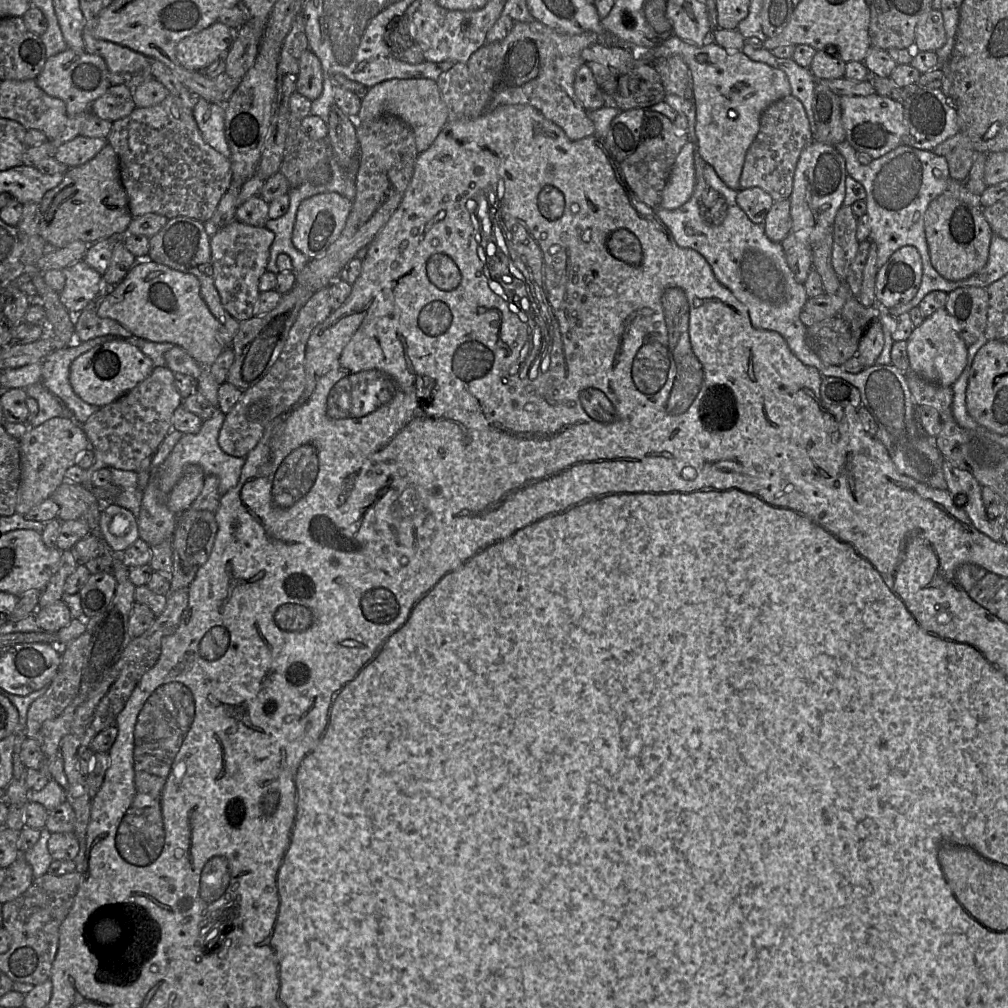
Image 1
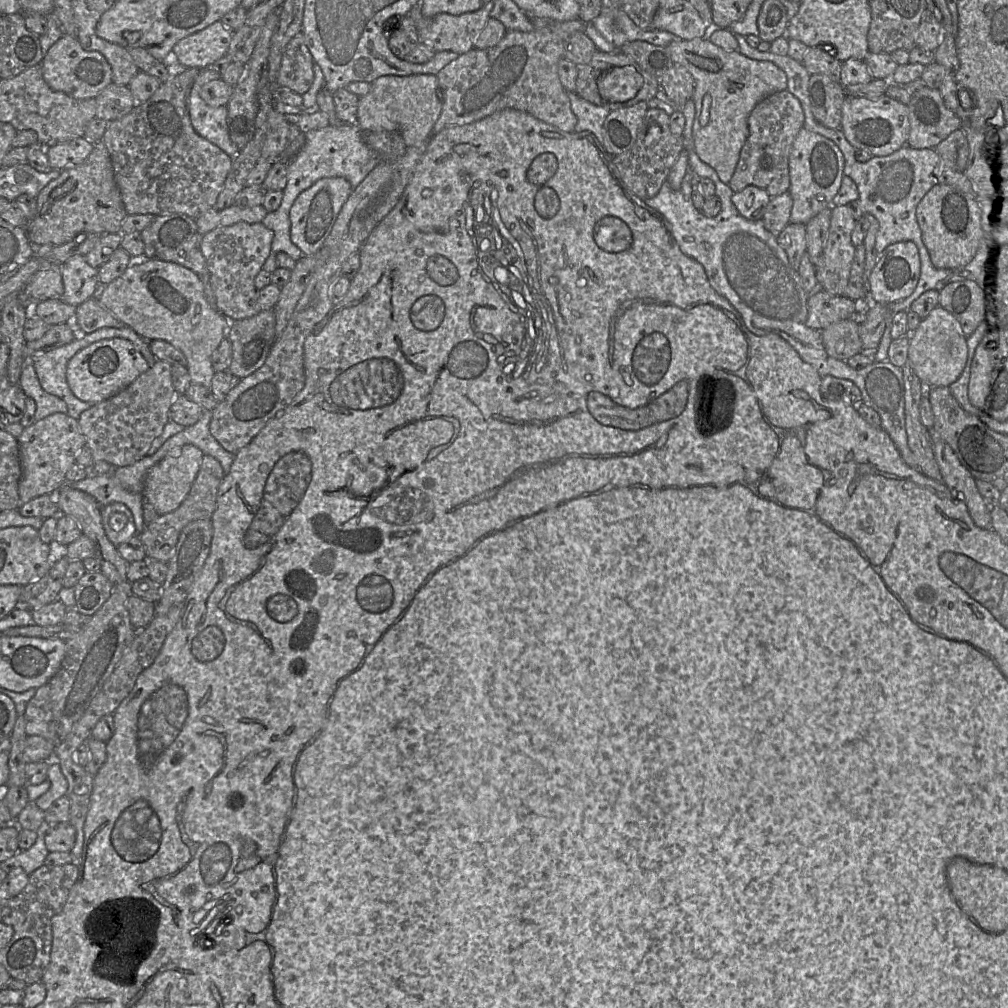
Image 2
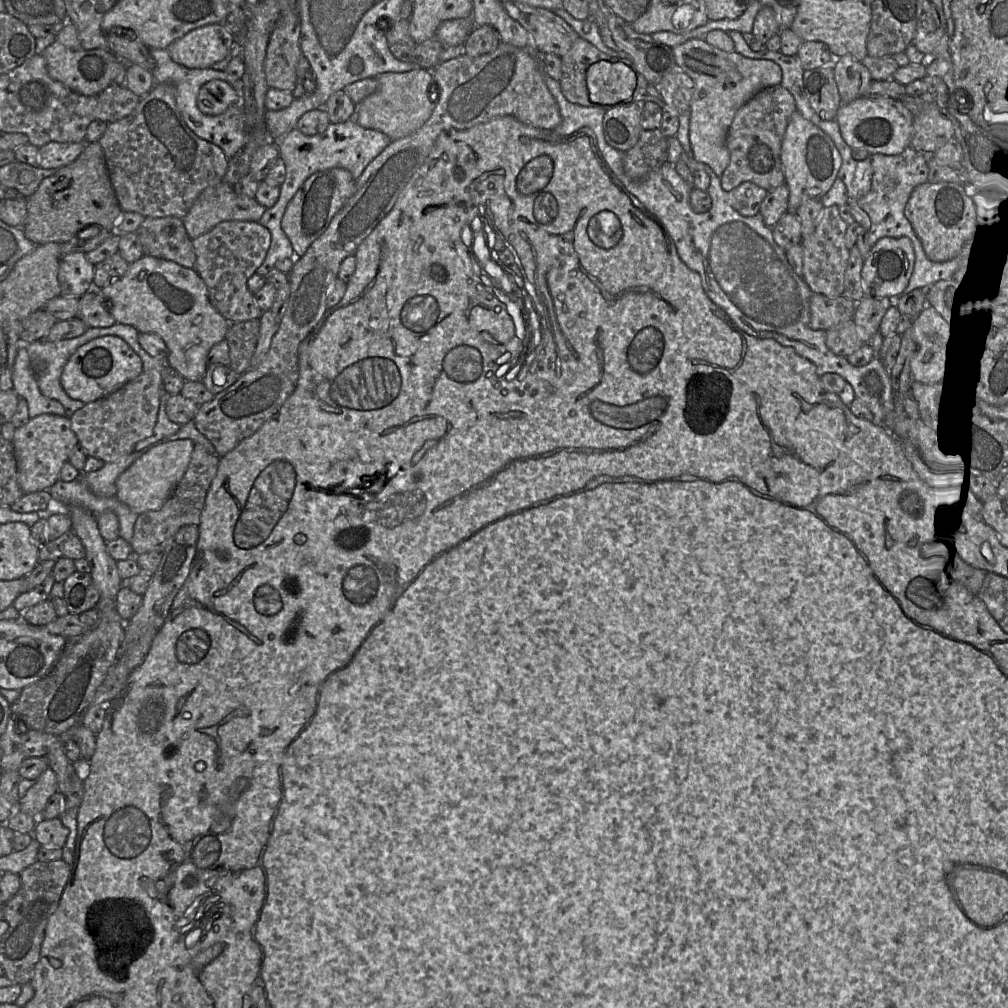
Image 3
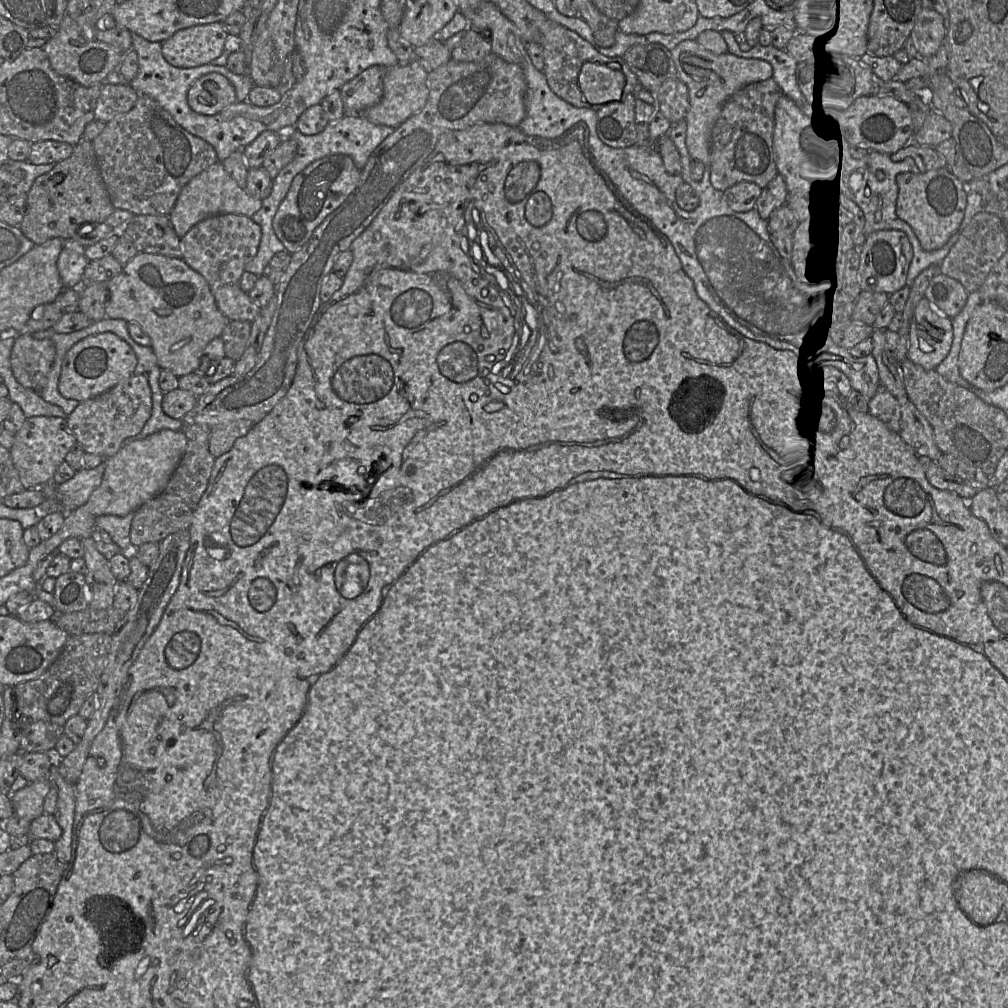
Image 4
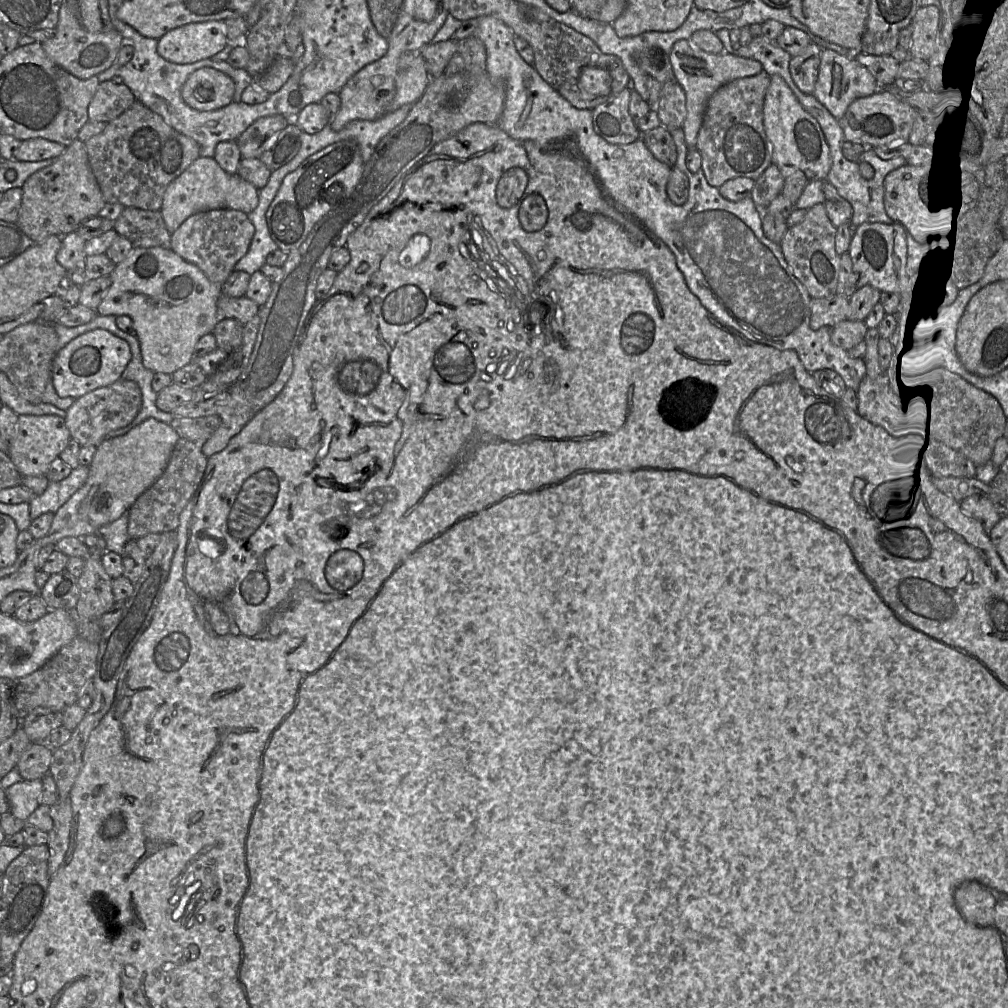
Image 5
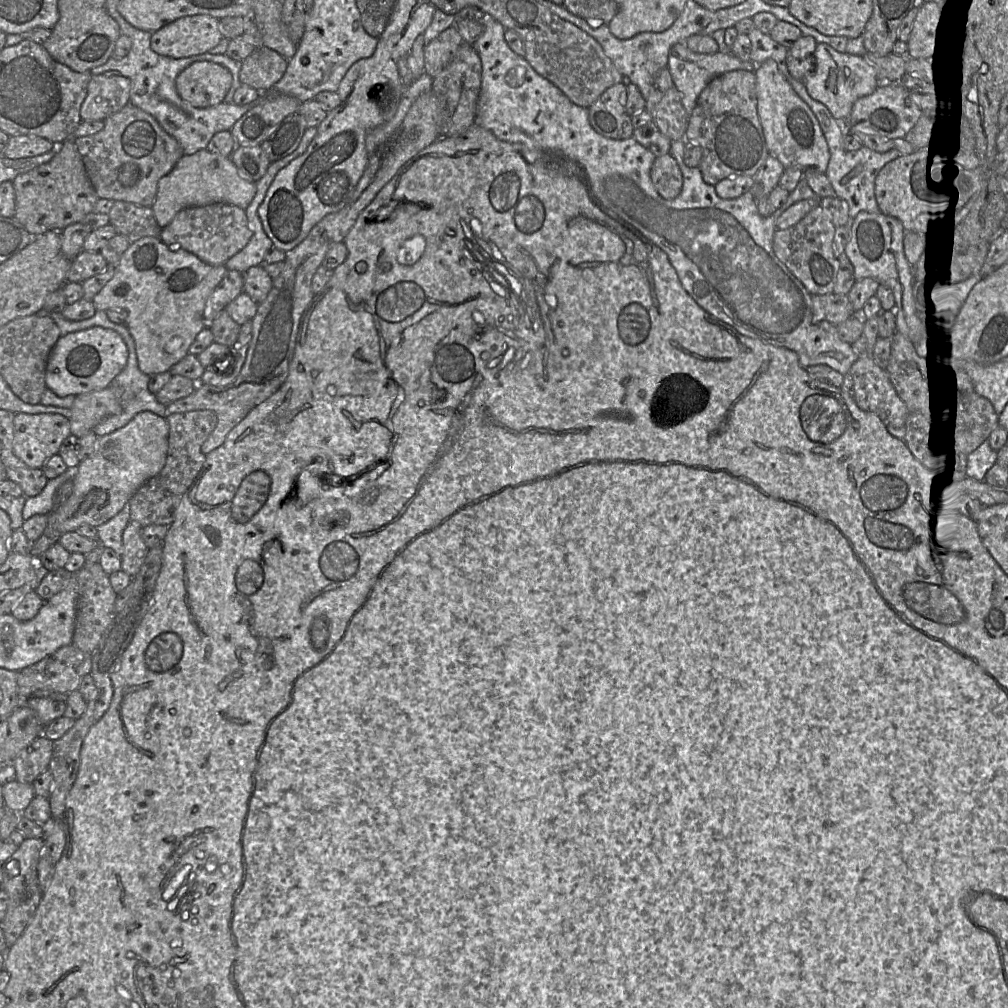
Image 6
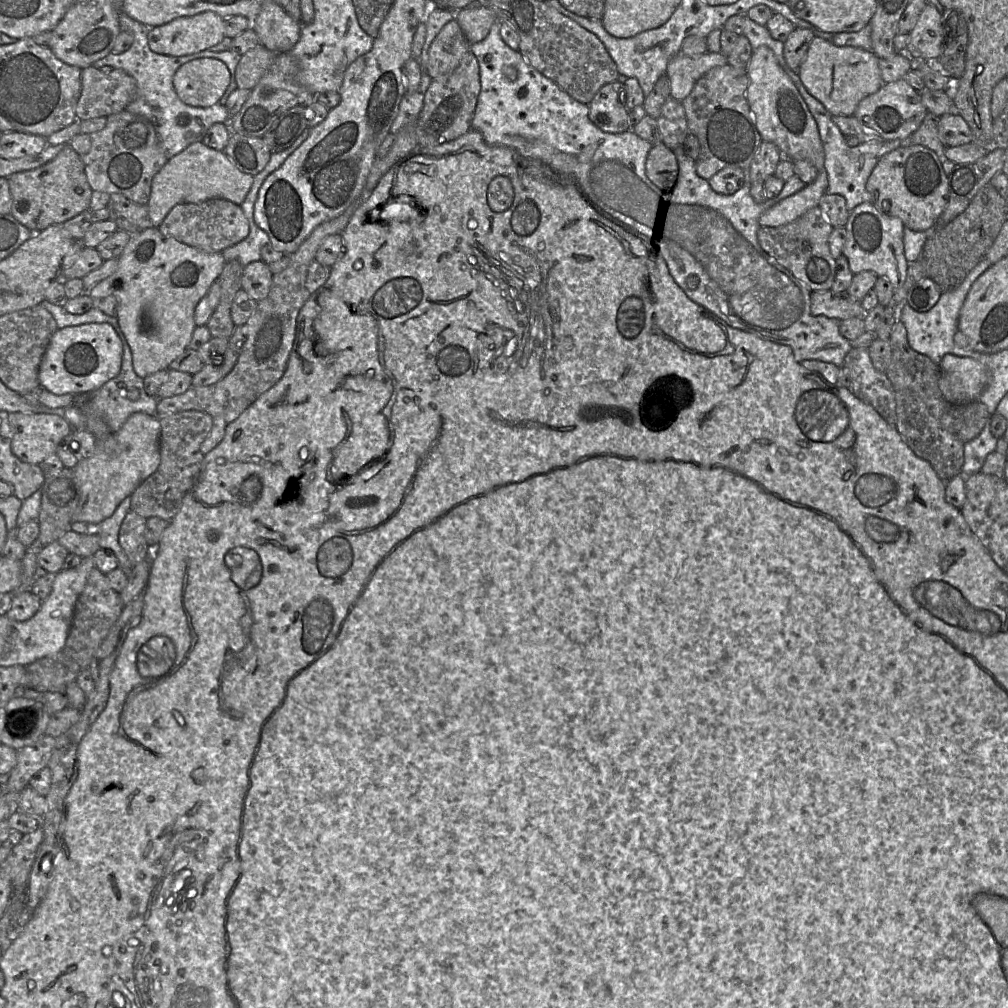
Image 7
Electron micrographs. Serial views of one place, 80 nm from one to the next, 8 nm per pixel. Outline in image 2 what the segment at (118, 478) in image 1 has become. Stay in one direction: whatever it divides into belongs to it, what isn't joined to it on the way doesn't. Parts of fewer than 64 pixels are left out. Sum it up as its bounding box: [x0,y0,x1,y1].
[65,471,146,533]

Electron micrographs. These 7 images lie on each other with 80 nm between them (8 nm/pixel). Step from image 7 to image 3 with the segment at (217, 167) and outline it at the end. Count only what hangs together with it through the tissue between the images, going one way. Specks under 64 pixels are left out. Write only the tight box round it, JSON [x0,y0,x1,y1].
[182,181,265,239]

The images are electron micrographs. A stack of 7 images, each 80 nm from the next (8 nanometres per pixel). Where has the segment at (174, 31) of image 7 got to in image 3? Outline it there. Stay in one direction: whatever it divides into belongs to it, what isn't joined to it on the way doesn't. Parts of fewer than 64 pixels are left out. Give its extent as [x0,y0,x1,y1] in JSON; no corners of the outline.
[166,23,236,69]

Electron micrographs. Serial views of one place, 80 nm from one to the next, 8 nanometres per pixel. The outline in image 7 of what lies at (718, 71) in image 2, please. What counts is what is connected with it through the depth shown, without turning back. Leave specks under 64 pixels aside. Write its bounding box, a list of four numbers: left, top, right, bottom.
[665,52,727,102]

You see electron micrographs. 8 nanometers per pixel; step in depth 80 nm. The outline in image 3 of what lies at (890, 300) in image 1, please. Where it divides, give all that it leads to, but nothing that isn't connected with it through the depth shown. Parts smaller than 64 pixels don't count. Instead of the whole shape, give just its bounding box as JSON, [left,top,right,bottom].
[861,237,915,299]

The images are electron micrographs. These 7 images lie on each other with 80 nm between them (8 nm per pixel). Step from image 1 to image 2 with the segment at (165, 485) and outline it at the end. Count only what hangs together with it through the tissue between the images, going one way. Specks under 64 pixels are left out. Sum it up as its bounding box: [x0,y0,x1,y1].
[152,411,235,474]

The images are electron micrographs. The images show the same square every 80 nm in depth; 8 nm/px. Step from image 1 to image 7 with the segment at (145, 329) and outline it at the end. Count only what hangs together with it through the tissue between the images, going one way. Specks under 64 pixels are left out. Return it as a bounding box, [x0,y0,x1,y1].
[88,226,225,378]

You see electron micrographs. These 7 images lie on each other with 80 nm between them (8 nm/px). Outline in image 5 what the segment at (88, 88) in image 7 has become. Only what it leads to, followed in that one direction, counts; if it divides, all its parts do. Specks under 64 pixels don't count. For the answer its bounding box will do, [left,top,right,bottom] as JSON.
[89,77,135,122]

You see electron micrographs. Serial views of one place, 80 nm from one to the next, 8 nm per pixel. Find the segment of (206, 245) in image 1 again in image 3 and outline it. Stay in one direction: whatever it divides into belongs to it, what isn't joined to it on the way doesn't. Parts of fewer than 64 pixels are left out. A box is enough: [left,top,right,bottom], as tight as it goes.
[135,217,196,269]

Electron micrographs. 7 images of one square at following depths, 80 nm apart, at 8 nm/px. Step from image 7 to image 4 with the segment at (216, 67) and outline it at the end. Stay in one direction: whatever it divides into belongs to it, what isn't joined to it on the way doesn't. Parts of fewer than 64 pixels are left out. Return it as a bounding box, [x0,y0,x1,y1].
[187,72,237,115]

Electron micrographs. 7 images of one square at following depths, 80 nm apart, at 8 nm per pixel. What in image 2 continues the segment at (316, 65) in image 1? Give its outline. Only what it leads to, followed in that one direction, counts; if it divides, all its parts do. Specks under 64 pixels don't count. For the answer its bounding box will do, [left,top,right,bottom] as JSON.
[276,31,314,93]

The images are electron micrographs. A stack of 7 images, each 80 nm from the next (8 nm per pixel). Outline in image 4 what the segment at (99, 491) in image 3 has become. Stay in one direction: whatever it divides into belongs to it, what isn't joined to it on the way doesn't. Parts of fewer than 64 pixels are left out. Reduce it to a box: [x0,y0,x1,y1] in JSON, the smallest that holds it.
[33,464,105,520]

